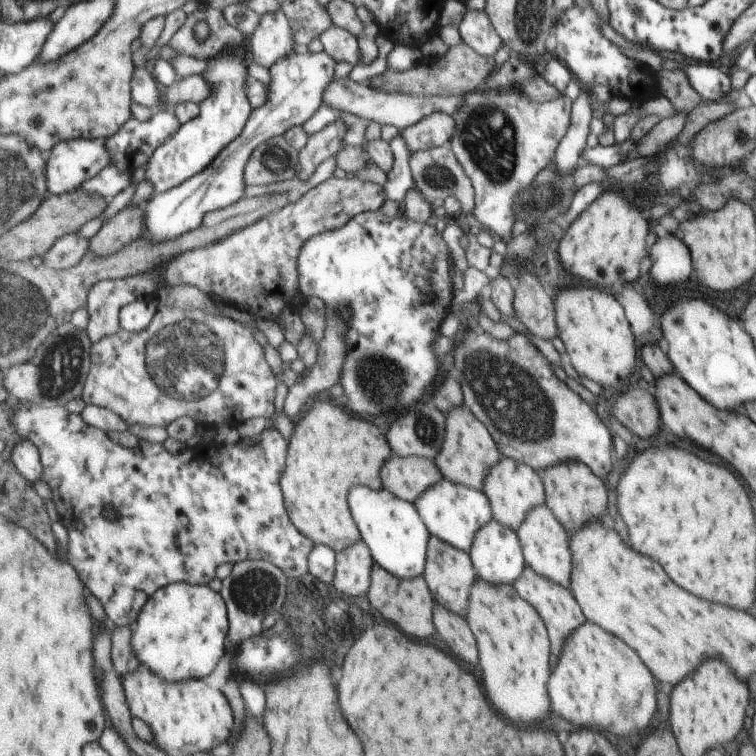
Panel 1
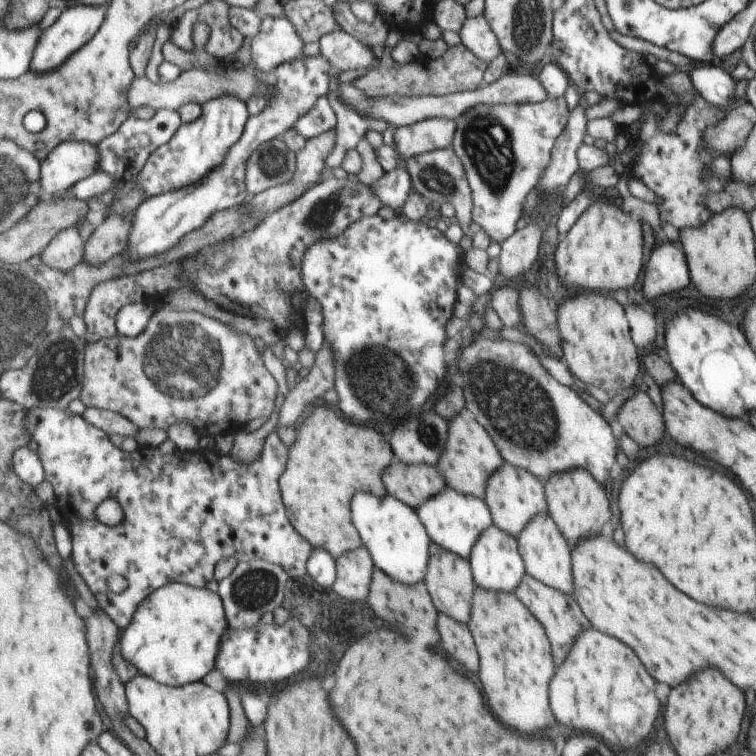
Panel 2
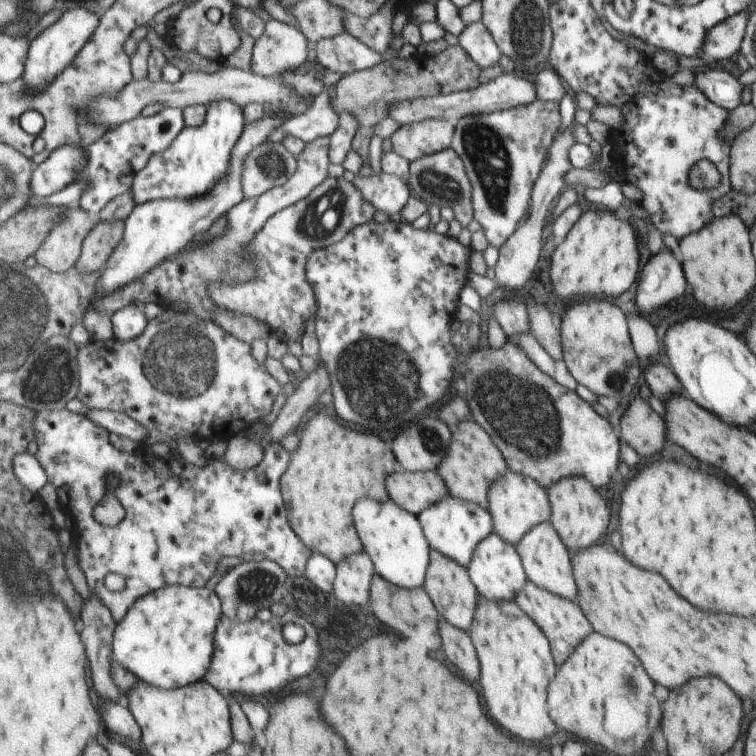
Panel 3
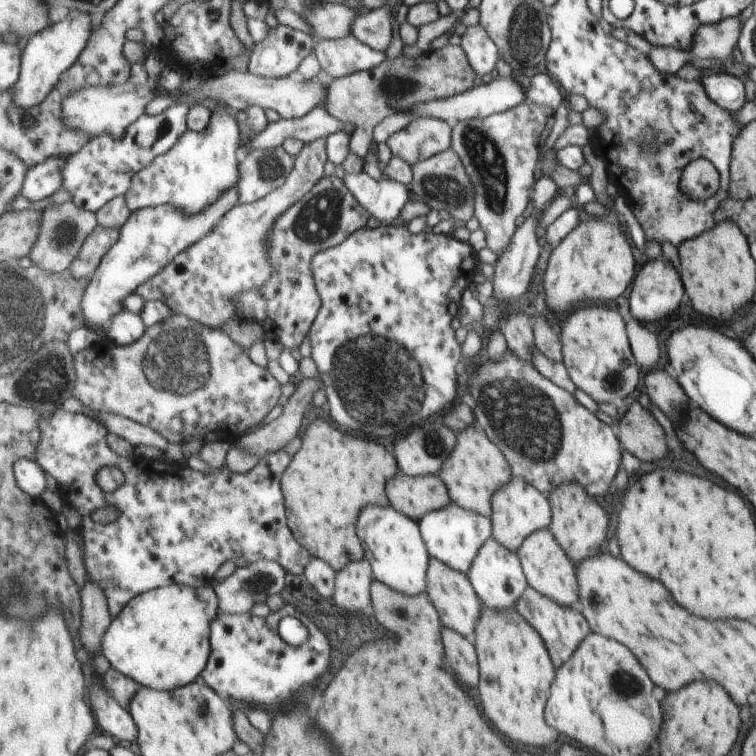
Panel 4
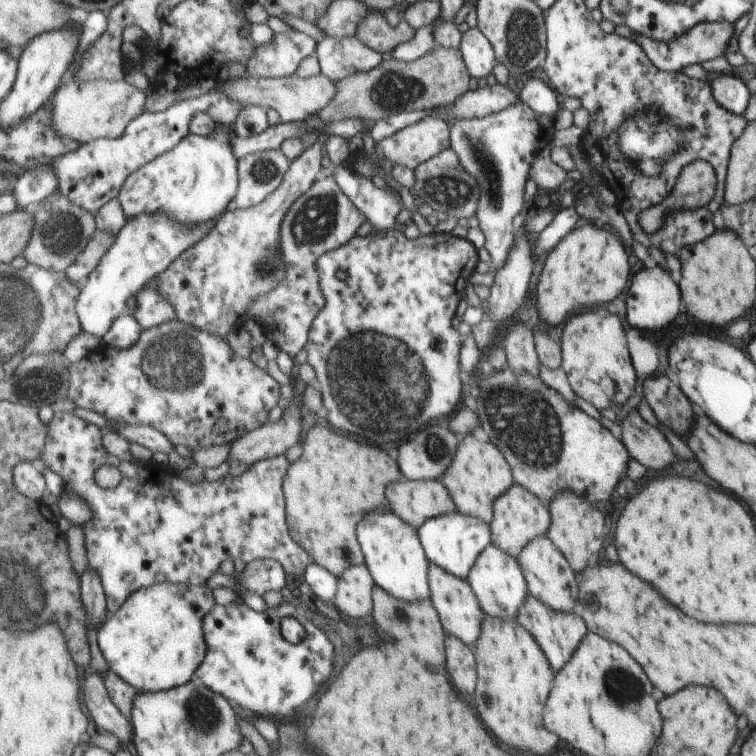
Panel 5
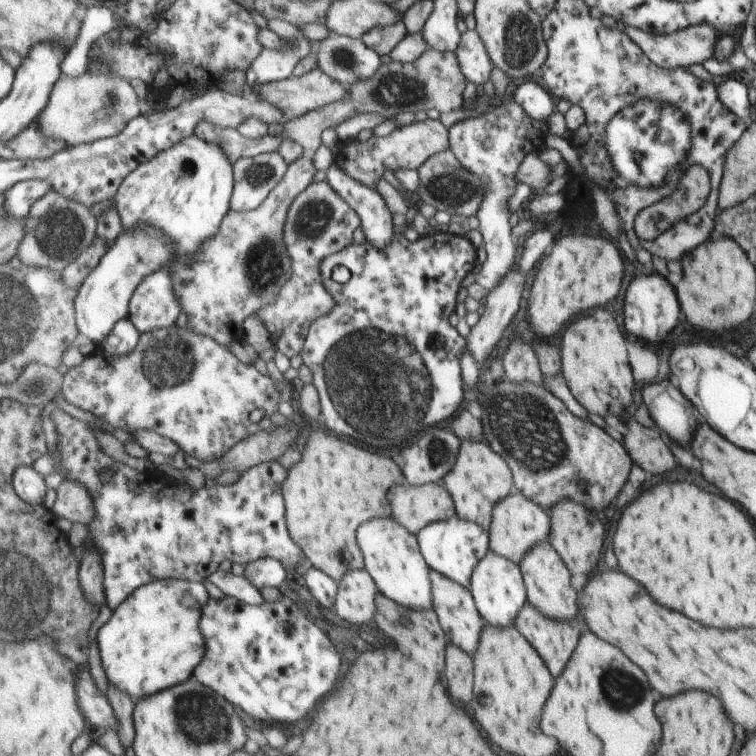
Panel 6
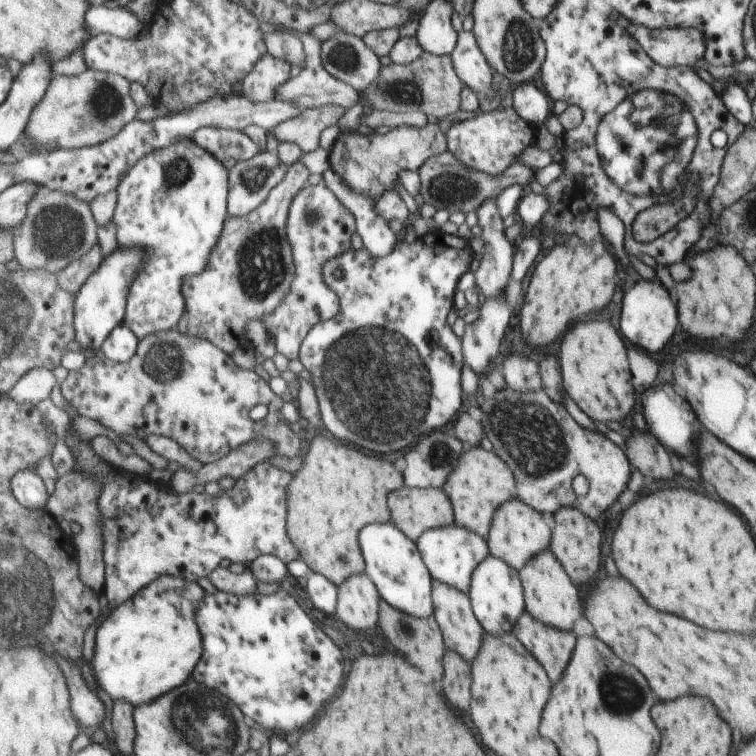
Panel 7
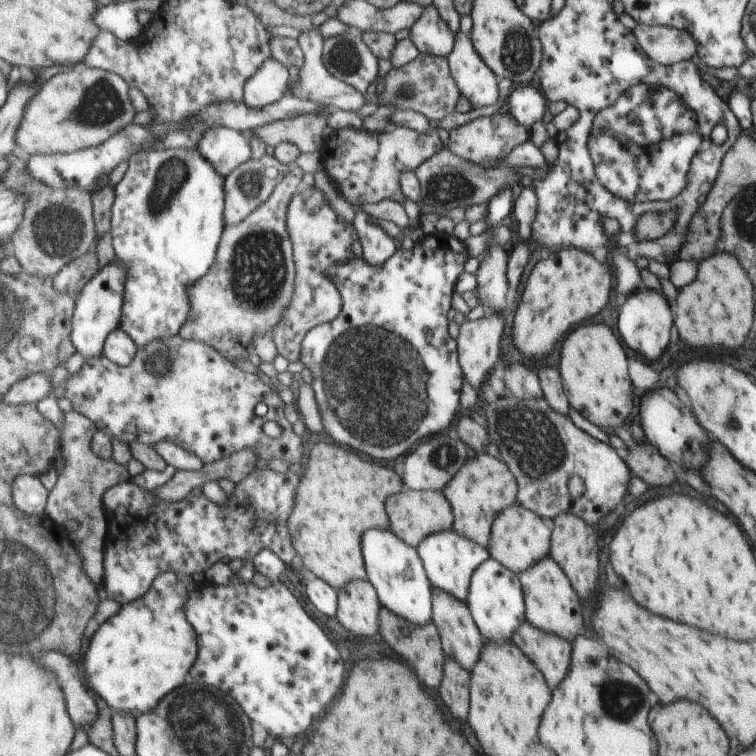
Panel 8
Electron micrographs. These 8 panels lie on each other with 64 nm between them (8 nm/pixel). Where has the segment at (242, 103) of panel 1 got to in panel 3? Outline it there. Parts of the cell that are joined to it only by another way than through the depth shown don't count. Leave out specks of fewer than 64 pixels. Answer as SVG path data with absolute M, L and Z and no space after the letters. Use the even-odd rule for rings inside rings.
M229 100L212 103L208 106L206 122L198 128L186 127L177 136L173 145L162 154L153 156L147 167L134 178L132 194L137 205L145 205L150 201L163 201L164 199L180 199L191 201L207 197L232 172L234 149L240 141L246 127L244 110Z

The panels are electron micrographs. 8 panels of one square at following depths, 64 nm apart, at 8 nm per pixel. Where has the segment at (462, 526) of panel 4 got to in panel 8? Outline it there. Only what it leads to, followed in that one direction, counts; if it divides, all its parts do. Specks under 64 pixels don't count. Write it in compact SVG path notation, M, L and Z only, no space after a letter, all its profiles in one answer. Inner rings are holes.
M452 529L429 534L429 537L416 546L416 552L423 564L423 570L425 570L425 576L430 582L430 586L443 590L445 594L457 598L459 602L466 600L471 573L489 557L485 546L479 546L477 542L457 534Z

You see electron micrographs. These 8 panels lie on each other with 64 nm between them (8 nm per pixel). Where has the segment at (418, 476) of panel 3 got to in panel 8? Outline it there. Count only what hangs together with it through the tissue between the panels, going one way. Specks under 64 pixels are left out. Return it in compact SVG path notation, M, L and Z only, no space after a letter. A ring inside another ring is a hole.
M400 490L385 499L385 512L388 518L388 528L397 534L403 542L416 548L429 534L450 530L452 528L453 515L449 502L443 496L442 491L413 491Z

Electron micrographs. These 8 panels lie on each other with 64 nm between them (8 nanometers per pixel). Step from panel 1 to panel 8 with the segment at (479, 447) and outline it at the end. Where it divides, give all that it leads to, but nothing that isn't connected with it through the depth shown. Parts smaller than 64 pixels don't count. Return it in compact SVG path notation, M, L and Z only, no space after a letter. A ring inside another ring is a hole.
M479 452L475 458L465 460L464 466L453 474L448 484L441 490L452 510L452 530L457 534L487 546L490 526L497 514L515 502L515 478L505 468L506 464L487 452Z

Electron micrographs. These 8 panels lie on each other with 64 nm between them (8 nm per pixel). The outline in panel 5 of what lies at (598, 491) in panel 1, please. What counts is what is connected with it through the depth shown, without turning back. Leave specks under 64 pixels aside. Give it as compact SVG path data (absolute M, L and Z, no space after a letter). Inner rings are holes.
M563 490L563 492L551 498L550 501L552 524L548 529L547 536L553 546L556 546L557 550L565 556L573 570L580 572L585 569L587 564L595 564L597 554L601 552L603 536L605 536L603 514L599 510L595 510L593 504L589 504L585 498L573 494L571 490Z

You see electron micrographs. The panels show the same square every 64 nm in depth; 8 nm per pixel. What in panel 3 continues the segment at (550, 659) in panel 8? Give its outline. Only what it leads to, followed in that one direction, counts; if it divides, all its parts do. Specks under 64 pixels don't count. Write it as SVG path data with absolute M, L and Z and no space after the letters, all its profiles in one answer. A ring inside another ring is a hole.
M526 582L524 590L521 590L521 598L515 598L516 606L541 630L547 638L551 656L555 666L560 666L573 653L573 650L581 643L581 640L592 632L592 627L581 613L577 604L555 597L540 587Z

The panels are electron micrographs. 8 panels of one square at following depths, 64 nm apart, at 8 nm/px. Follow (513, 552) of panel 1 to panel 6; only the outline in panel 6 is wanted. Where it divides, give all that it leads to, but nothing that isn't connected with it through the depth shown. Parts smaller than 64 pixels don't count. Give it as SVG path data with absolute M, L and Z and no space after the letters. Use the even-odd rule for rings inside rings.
M489 548L485 556L479 559L477 566L473 567L469 576L469 590L473 602L476 604L477 612L485 624L493 628L505 628L514 625L517 612L527 601L527 591L521 578L521 571L515 562L495 554Z

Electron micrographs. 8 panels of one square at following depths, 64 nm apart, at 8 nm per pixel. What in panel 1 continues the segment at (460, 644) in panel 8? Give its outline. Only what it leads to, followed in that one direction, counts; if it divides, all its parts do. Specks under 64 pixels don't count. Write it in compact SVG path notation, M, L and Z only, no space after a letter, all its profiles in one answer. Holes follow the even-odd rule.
M430 535L426 542L426 556L423 570L424 580L430 591L436 595L437 604L445 606L449 612L463 616L465 606L467 606L467 598L469 596L469 588L476 580L476 571L472 566L472 560L467 552L463 550L455 550L453 546L445 544L443 540Z

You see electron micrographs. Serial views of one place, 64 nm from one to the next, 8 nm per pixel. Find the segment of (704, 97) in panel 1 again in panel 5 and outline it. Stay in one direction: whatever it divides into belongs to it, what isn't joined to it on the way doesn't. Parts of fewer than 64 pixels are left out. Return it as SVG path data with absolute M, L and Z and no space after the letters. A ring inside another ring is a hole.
M730 72L713 79L709 86L712 87L713 100L728 110L731 114L741 116L745 112L749 93L745 84Z

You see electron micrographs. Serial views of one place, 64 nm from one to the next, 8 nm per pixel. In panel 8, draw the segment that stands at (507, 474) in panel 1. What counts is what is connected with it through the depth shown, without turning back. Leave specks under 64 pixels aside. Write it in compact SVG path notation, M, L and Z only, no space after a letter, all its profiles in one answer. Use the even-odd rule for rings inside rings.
M507 506L497 514L497 526L493 526L493 542L487 542L486 546L489 556L518 575L547 556L547 548L549 528L541 522L541 518L537 518L535 512L521 506Z

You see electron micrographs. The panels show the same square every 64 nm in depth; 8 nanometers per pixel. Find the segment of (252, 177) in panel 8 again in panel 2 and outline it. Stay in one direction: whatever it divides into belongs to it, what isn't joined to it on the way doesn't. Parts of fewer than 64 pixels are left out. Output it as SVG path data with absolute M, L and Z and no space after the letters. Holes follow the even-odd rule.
M283 138L259 146L246 167L246 188L251 197L290 182L298 168L298 157Z

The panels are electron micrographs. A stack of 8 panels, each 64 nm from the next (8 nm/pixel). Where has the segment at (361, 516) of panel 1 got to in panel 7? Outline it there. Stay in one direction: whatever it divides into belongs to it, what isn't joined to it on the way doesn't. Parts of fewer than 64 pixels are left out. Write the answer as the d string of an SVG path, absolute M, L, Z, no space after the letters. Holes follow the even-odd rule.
M390 520L373 522L361 530L360 550L365 550L364 573L375 583L380 600L413 618L432 614L430 576L419 556L416 542L397 530Z

